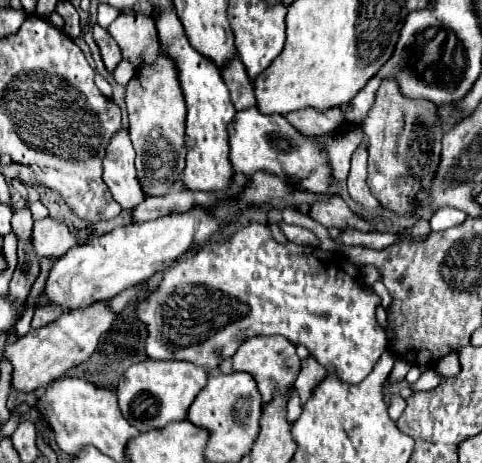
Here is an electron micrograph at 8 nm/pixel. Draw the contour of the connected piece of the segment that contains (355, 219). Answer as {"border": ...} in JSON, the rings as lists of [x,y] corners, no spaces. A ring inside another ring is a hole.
{"border":[[[335,195],[331,201],[317,201],[311,207],[309,215],[315,221],[319,221],[323,227],[327,227],[327,229],[335,227],[335,229],[343,231],[343,229],[351,227],[351,229],[365,231],[365,233],[367,231],[375,231],[375,227],[369,221],[361,219],[359,215],[355,215],[339,195]]]}

